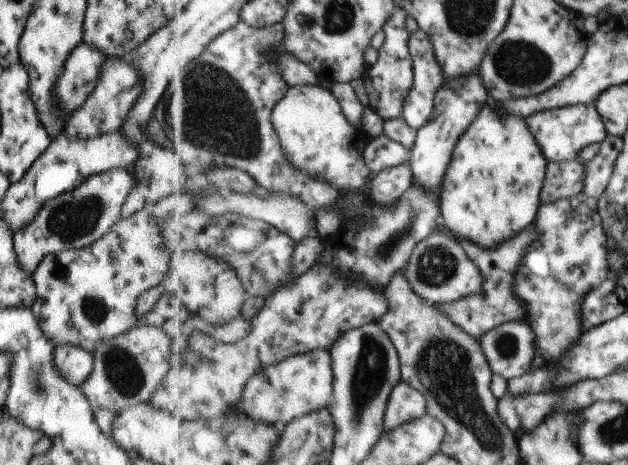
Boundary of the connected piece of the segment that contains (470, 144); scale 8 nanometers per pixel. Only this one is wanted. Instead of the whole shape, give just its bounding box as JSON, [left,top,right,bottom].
[441,99,549,248]

